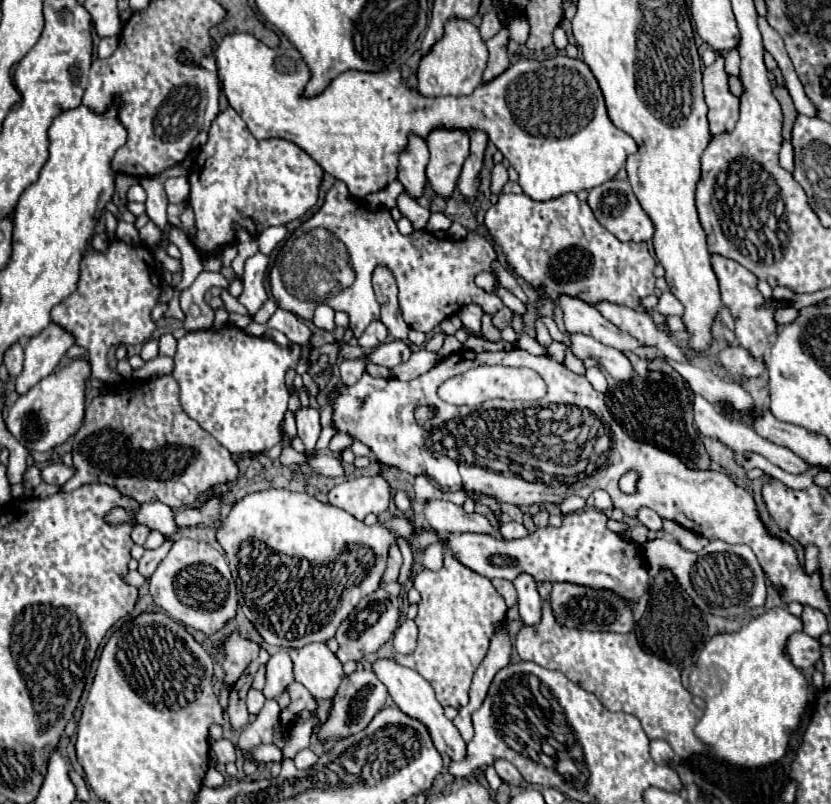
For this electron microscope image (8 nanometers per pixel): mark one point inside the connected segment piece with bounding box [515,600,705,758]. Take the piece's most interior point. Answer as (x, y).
(625, 678)

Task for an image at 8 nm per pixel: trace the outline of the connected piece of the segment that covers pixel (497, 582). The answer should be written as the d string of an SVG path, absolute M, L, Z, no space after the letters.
M495 578L495 580L491 580L493 582L493 586L495 586L495 590L505 598L505 604L507 604L507 608L511 608L513 604L517 604L517 592L515 592L515 586L513 586L513 582L509 582L509 580L503 580L503 578Z

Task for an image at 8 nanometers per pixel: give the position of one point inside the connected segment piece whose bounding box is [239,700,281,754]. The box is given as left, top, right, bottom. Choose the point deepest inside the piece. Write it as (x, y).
(261, 731)

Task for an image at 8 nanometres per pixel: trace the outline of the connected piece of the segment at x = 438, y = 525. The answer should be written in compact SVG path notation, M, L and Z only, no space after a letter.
M427 500L423 518L431 528L435 528L441 534L481 532L481 534L491 534L495 538L501 538L499 528L489 524L485 516L475 512L467 514L461 506L447 500Z

